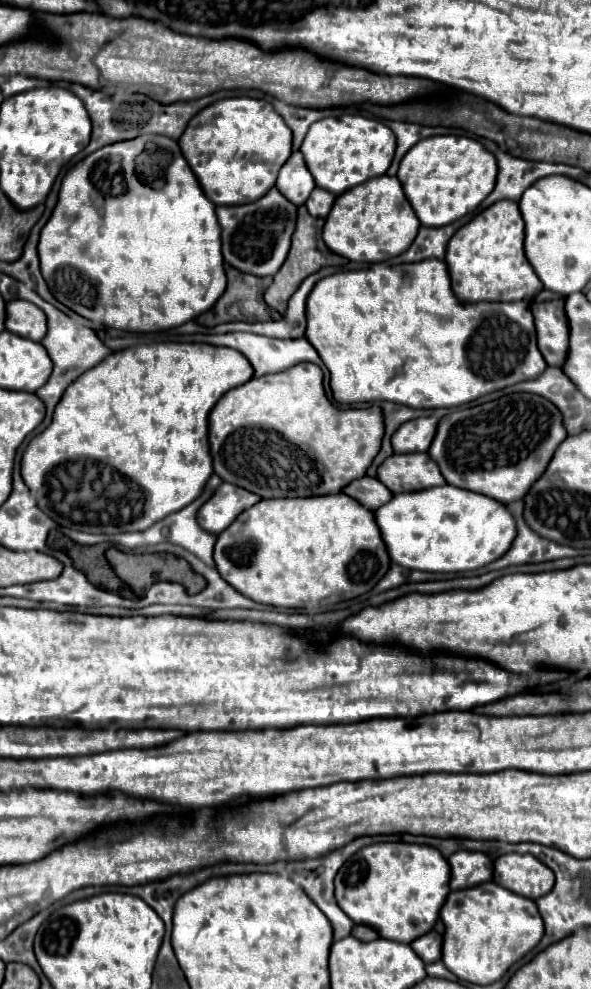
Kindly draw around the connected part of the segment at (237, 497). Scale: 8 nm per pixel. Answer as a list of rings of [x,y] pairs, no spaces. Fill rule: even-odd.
[[[223,482],[215,496],[207,500],[197,516],[201,516],[201,526],[209,528],[213,534],[221,534],[225,528],[231,526],[231,522],[247,508],[257,504],[261,498],[245,488],[237,488],[233,484]]]

